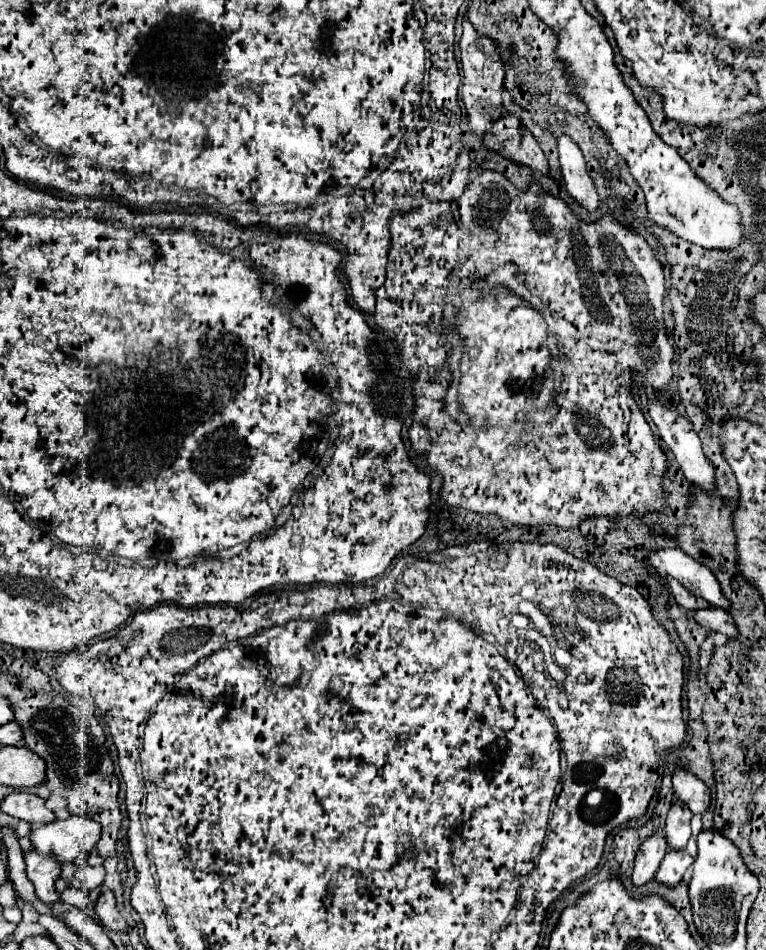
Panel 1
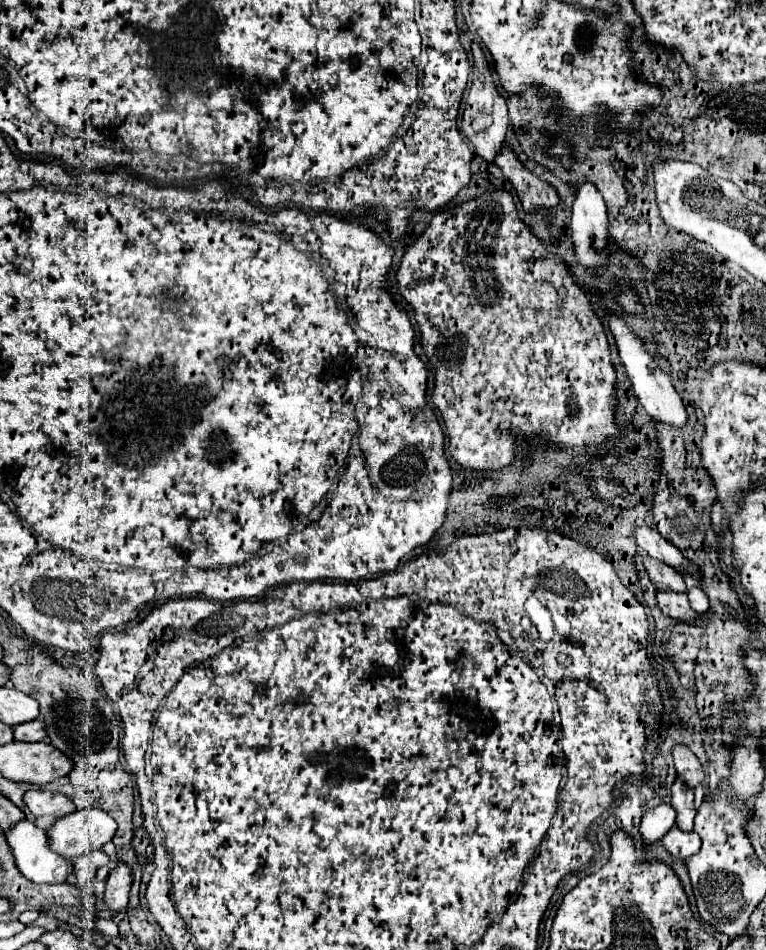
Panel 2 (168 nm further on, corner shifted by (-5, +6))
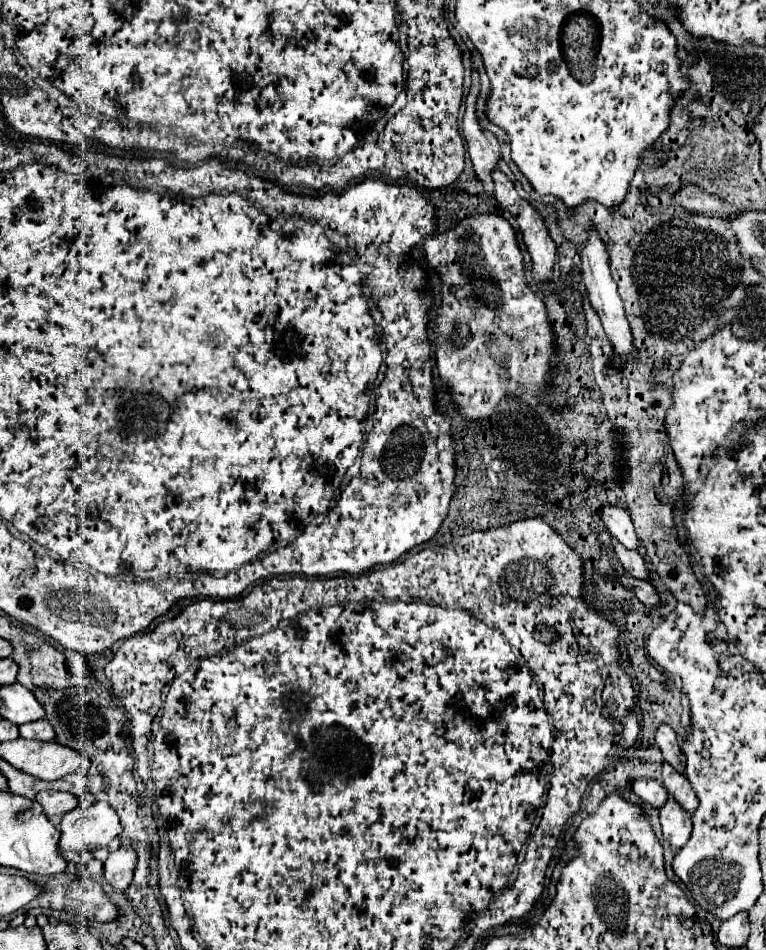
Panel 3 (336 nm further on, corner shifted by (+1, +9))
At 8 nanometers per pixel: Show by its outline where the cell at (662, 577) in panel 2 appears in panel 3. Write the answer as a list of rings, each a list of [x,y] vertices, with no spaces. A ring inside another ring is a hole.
[[[614,542],[614,554],[620,560],[620,564],[624,566],[624,570],[630,576],[636,576],[640,580],[648,578],[648,570],[644,566],[644,558],[638,554],[638,550],[628,550],[624,546],[620,546],[618,542]]]

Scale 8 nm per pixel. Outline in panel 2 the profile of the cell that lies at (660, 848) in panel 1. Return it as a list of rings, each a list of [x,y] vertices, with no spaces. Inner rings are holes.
[[[658,805],[654,809],[650,809],[644,817],[642,817],[642,825],[640,825],[640,835],[644,845],[648,847],[652,841],[662,841],[662,837],[674,827],[674,809],[670,805]]]

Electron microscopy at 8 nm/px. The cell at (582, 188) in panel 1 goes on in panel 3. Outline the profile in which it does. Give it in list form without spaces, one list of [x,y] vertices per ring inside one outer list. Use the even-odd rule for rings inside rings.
[[[590,230],[588,242],[582,246],[582,252],[580,252],[580,276],[584,278],[584,284],[586,284],[590,302],[592,302],[592,306],[598,310],[600,320],[602,320],[602,326],[604,326],[604,332],[608,334],[608,340],[612,342],[614,350],[616,350],[618,354],[622,354],[622,356],[636,354],[636,348],[632,346],[632,334],[630,334],[630,328],[628,328],[628,322],[626,322],[626,316],[624,316],[624,306],[622,306],[622,300],[620,300],[620,296],[618,296],[616,282],[614,282],[612,276],[610,276],[608,252],[604,250],[604,244],[602,244],[602,240],[598,238],[596,230]]]

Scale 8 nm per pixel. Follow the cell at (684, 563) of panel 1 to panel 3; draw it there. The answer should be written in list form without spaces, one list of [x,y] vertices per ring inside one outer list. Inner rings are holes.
[[[604,504],[600,508],[600,516],[604,526],[608,528],[608,532],[628,550],[636,550],[638,542],[636,542],[636,532],[634,532],[634,524],[630,520],[630,514],[626,508],[616,506],[616,504]]]

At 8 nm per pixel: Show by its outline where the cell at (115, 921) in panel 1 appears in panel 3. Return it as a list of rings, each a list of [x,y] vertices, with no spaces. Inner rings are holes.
[[[120,846],[118,850],[110,850],[104,862],[106,882],[118,890],[126,890],[132,882],[136,862],[138,862],[138,856],[132,846]]]

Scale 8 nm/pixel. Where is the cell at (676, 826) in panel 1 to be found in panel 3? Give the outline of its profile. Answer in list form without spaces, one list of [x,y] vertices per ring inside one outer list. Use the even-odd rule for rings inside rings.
[[[664,762],[662,766],[662,782],[668,790],[670,796],[674,796],[690,814],[694,814],[696,806],[698,806],[698,798],[692,790],[692,784],[688,782],[688,778],[676,770],[672,770],[672,766],[668,766],[668,762]]]

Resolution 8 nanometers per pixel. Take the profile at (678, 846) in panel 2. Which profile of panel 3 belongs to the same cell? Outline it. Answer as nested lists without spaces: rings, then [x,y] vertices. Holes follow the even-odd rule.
[[[668,798],[668,802],[660,808],[660,824],[664,838],[672,844],[672,850],[680,850],[688,842],[692,820],[690,814],[674,798]]]

